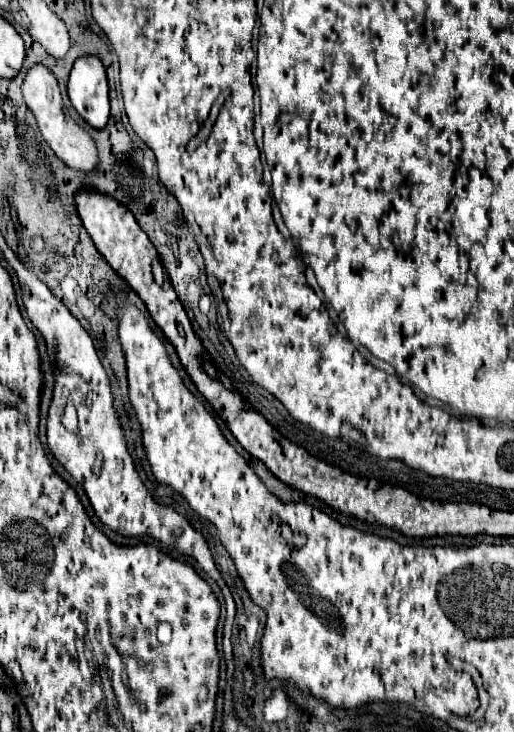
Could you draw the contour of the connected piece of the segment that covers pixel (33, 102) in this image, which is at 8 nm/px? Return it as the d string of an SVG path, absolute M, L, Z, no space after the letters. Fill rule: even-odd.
M35 63L23 81L23 99L27 103L27 107L31 109L31 113L37 119L37 125L41 129L43 139L49 143L49 147L55 151L55 155L65 161L65 165L79 169L79 171L91 171L97 165L97 149L93 139L89 137L89 133L85 129L81 129L67 113L63 99L61 99L61 91L59 91L59 81L57 77L41 63Z

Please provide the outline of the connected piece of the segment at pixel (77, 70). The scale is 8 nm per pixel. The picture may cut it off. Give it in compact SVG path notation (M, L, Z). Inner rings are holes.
M81 57L75 61L69 85L69 99L75 111L95 129L103 129L109 121L109 85L105 67L99 57Z

